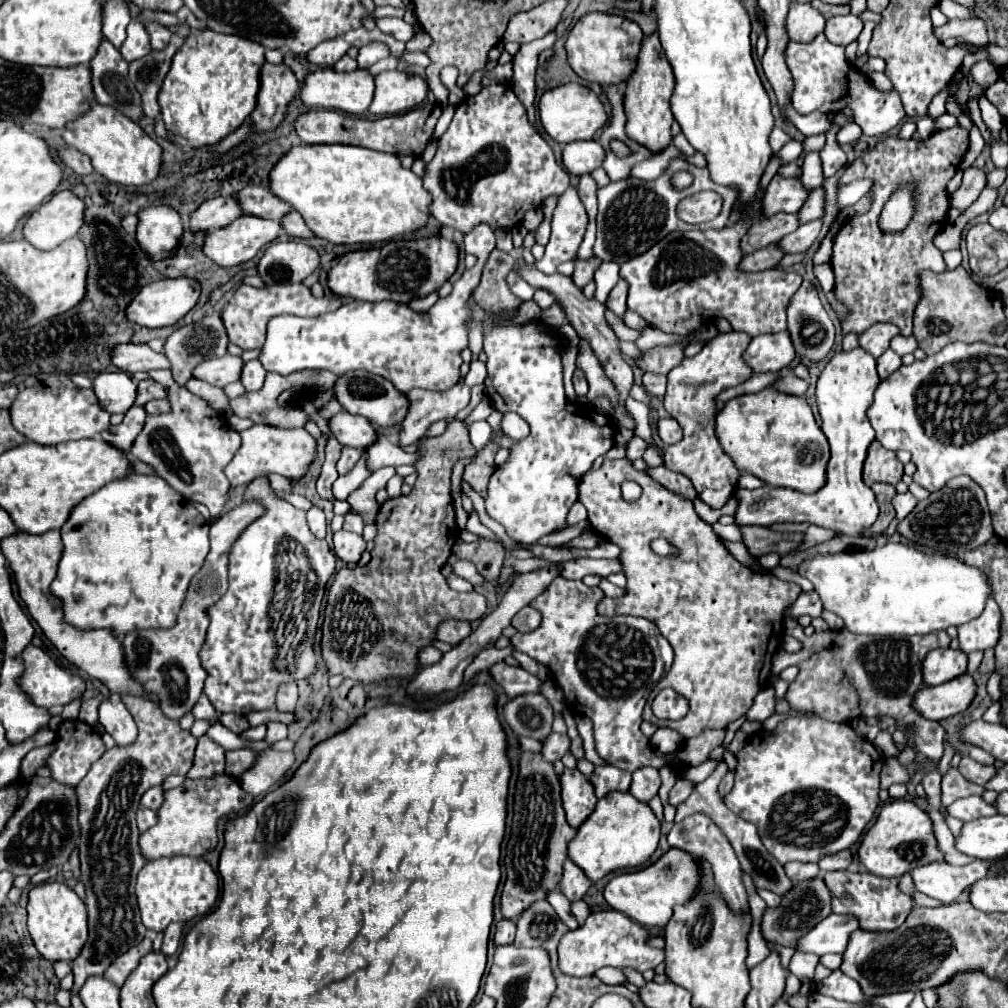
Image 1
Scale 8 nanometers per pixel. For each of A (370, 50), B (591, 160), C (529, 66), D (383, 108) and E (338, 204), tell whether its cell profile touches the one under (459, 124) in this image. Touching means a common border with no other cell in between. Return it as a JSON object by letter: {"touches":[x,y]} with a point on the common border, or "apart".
{"A":"apart","B":{"touches":[566,170]},"C":{"touches":[523,105]},"D":"apart","E":{"touches":[429,193]}}

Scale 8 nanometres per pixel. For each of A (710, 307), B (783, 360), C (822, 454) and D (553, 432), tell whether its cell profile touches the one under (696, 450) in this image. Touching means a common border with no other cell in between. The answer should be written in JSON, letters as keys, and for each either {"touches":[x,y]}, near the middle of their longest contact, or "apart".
{"A":{"touches":[742,332]},"B":{"touches":[743,358]},"C":{"touches":[722,447]},"D":"apart"}

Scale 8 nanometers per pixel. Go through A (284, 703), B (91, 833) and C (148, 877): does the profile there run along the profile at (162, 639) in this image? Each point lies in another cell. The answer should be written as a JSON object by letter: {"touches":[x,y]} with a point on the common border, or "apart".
{"A":"apart","B":{"touches":[165,715]},"C":"apart"}

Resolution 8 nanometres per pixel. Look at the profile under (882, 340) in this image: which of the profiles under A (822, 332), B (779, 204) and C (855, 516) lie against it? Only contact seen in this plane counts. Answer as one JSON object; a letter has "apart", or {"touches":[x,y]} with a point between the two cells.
{"A":"apart","B":"apart","C":{"touches":[868,352]}}

